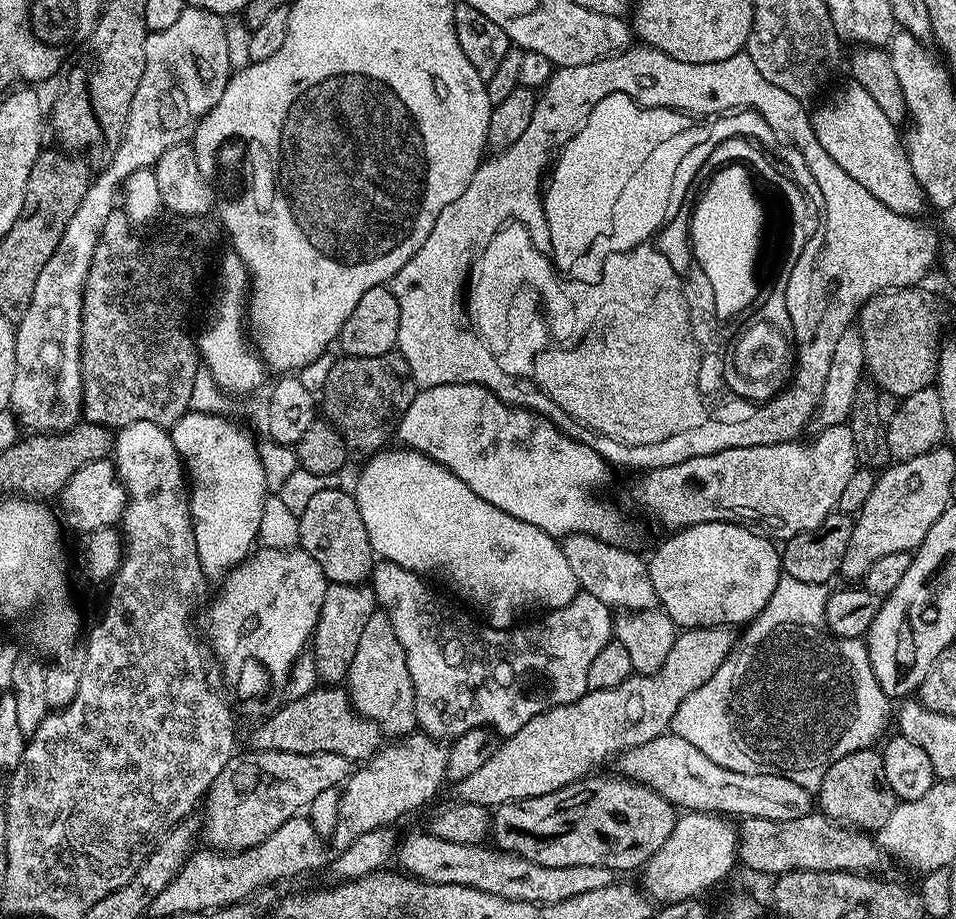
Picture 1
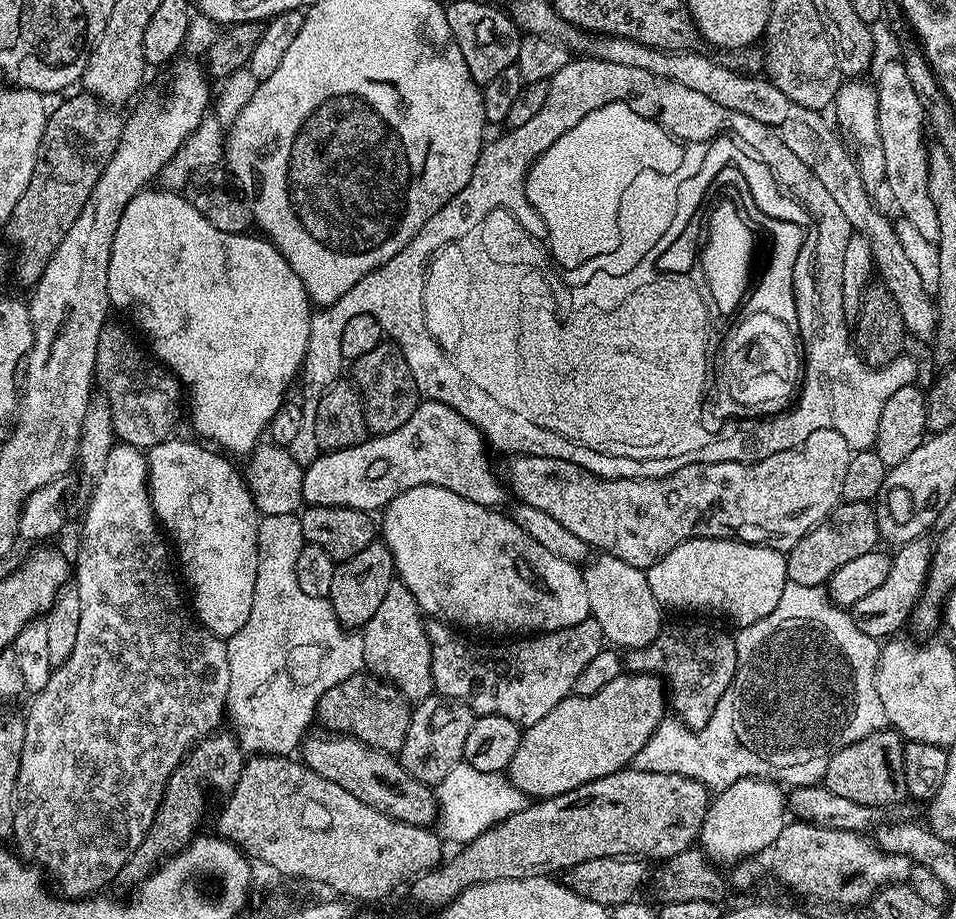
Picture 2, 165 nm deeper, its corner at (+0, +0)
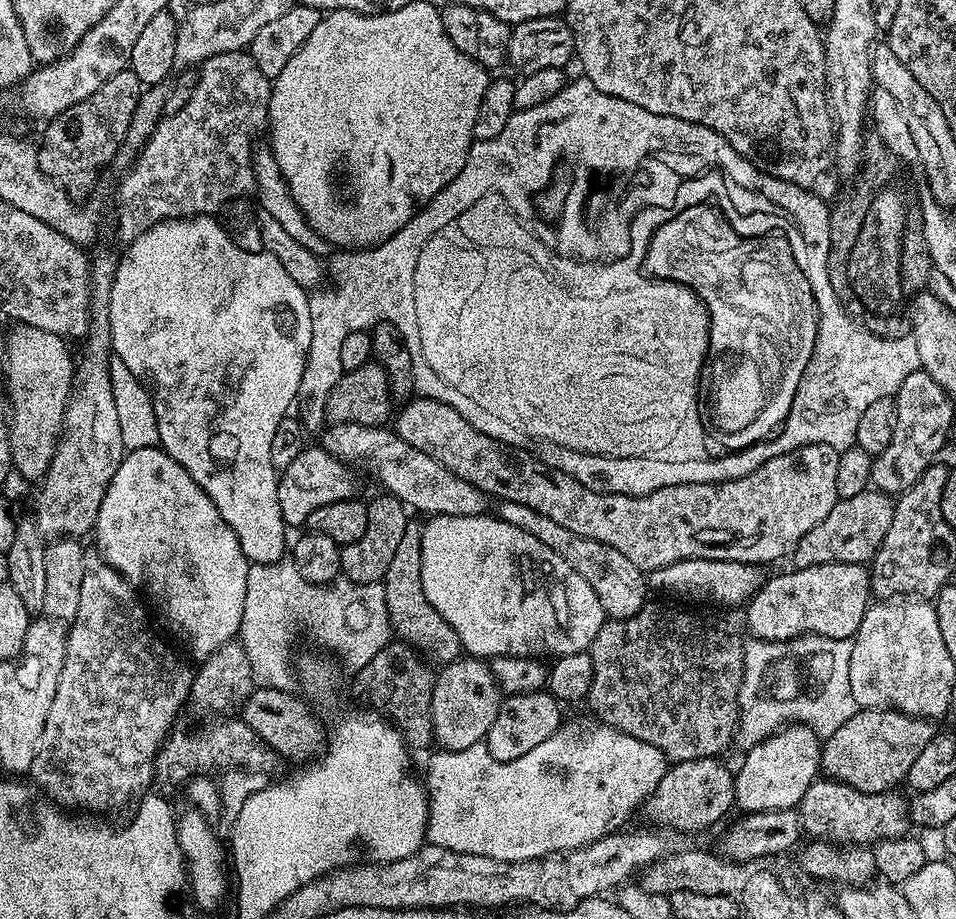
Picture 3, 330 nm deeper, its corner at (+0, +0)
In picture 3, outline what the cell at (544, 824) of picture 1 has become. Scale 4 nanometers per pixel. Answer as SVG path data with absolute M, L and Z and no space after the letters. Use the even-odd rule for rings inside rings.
M707 756L673 763L665 772L662 782L658 782L656 789L642 805L642 812L648 815L648 820L652 823L649 825L669 833L704 832L707 828L714 827L728 811L733 811L736 802L736 777L733 769L728 769L722 761L723 759Z

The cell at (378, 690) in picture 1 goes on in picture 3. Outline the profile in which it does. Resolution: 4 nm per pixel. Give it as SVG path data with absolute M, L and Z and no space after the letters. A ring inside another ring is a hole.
M409 522L406 526L406 534L402 534L398 550L394 550L390 570L386 570L382 581L386 594L386 610L392 623L393 633L403 643L411 644L417 652L431 658L437 665L443 666L452 660L461 659L460 636L456 633L455 626L428 601L428 596L424 593L426 562L422 558L420 529L419 523Z

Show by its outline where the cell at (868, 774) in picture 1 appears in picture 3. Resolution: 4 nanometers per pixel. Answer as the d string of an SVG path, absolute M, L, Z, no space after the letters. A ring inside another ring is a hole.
M860 708L850 719L842 722L834 734L830 734L823 741L820 750L820 772L829 780L837 780L846 786L854 786L854 790L862 790L866 794L875 792L890 792L899 789L907 781L910 766L918 753L926 747L926 742L934 738L938 731L937 725L928 718L907 716L901 712L894 712L891 708Z

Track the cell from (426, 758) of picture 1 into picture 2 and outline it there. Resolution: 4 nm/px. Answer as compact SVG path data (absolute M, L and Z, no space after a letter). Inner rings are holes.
M439 694L427 696L412 708L412 721L406 730L406 742L402 742L398 753L401 766L419 784L440 784L442 778L446 778L446 774L450 774L450 770L454 770L454 766L463 761L466 737L475 721L472 708L464 701Z

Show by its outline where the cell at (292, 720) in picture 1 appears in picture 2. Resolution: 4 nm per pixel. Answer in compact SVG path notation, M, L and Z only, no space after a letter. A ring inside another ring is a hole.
M361 670L346 678L346 682L330 686L330 690L322 694L314 716L328 727L325 729L329 733L353 736L366 746L396 754L402 742L406 742L406 730L412 721L412 708L410 701L393 684Z

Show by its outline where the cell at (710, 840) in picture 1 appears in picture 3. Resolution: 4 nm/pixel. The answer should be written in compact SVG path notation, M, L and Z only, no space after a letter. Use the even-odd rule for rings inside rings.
M794 724L781 728L767 736L761 744L747 749L743 753L745 756L740 769L737 767L734 772L735 807L741 808L744 814L796 808L806 790L810 790L810 786L818 779L821 747L821 737L803 724Z

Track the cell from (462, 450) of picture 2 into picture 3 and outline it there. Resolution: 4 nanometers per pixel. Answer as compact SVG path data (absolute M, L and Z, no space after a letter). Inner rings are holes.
M306 446L290 466L286 466L278 476L278 510L282 510L285 525L307 525L310 514L318 506L330 506L330 502L351 500L357 495L356 480L352 477L353 469L331 456L322 446Z

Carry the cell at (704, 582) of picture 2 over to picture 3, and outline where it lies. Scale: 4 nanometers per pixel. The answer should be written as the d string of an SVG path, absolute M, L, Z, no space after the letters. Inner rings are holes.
M694 558L674 562L665 568L647 573L649 589L653 593L669 592L676 600L685 600L685 605L721 604L724 608L736 608L747 605L752 596L760 589L762 583L761 569L755 564L734 562L733 560L711 560L710 558Z

